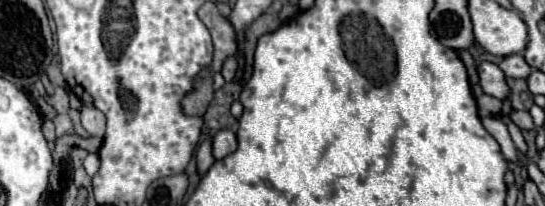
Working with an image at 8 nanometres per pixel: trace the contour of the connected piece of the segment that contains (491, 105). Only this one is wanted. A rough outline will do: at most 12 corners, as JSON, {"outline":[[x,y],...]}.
{"outline":[[489,94],[477,96],[479,114],[501,112],[501,100]]}

